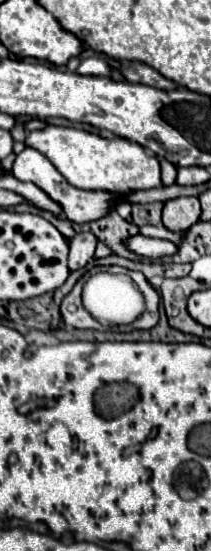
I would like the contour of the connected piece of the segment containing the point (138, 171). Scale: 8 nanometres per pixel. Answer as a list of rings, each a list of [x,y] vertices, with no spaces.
[[[47,124],[41,130],[31,130],[27,134],[25,146],[39,150],[45,154],[53,166],[65,176],[65,180],[81,190],[103,190],[103,192],[117,192],[127,194],[133,190],[151,190],[161,188],[161,166],[155,154],[147,154],[147,150],[131,142],[127,138],[105,138],[95,132],[67,128],[67,126],[53,126]]]

